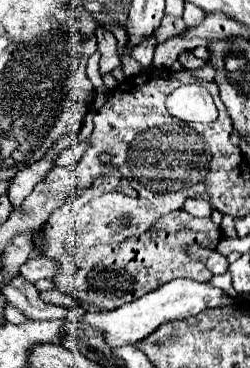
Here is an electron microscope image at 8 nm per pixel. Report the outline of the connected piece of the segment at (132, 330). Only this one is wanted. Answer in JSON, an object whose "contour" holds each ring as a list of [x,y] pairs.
{"contour":[[[177,278],[177,280],[163,284],[159,290],[153,290],[153,292],[149,292],[149,294],[129,302],[129,304],[123,304],[121,308],[103,310],[103,312],[97,313],[85,312],[80,316],[80,319],[82,319],[83,324],[103,332],[107,346],[119,348],[119,346],[137,344],[141,338],[149,336],[153,330],[157,330],[161,324],[165,324],[169,320],[195,316],[205,308],[225,306],[229,302],[231,300],[225,296],[225,292],[221,288],[213,288],[211,284],[201,284],[201,282],[195,282],[189,278]]]}

